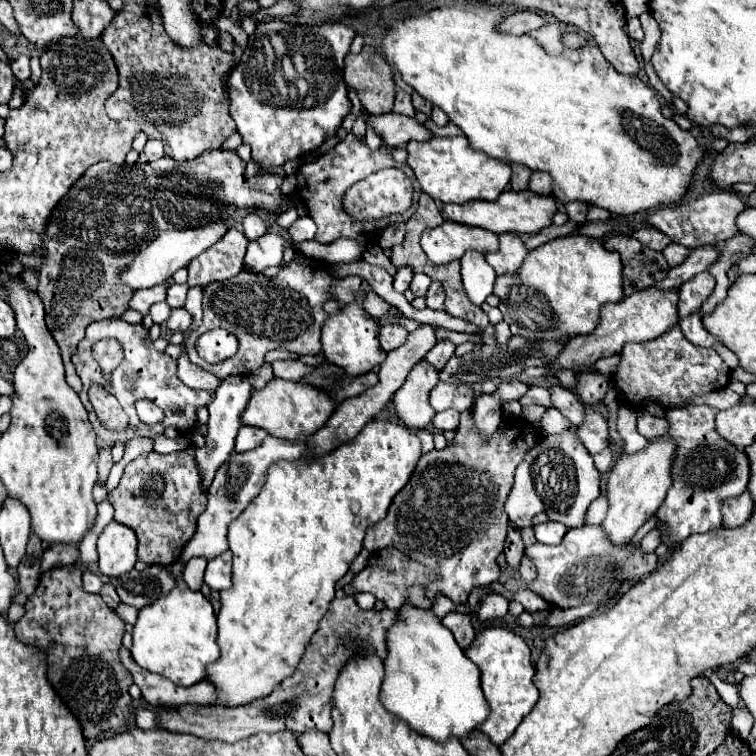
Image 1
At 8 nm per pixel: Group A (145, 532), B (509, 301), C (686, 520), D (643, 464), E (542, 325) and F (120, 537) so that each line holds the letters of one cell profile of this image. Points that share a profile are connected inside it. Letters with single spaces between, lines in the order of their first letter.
A
B E
C
D
F

